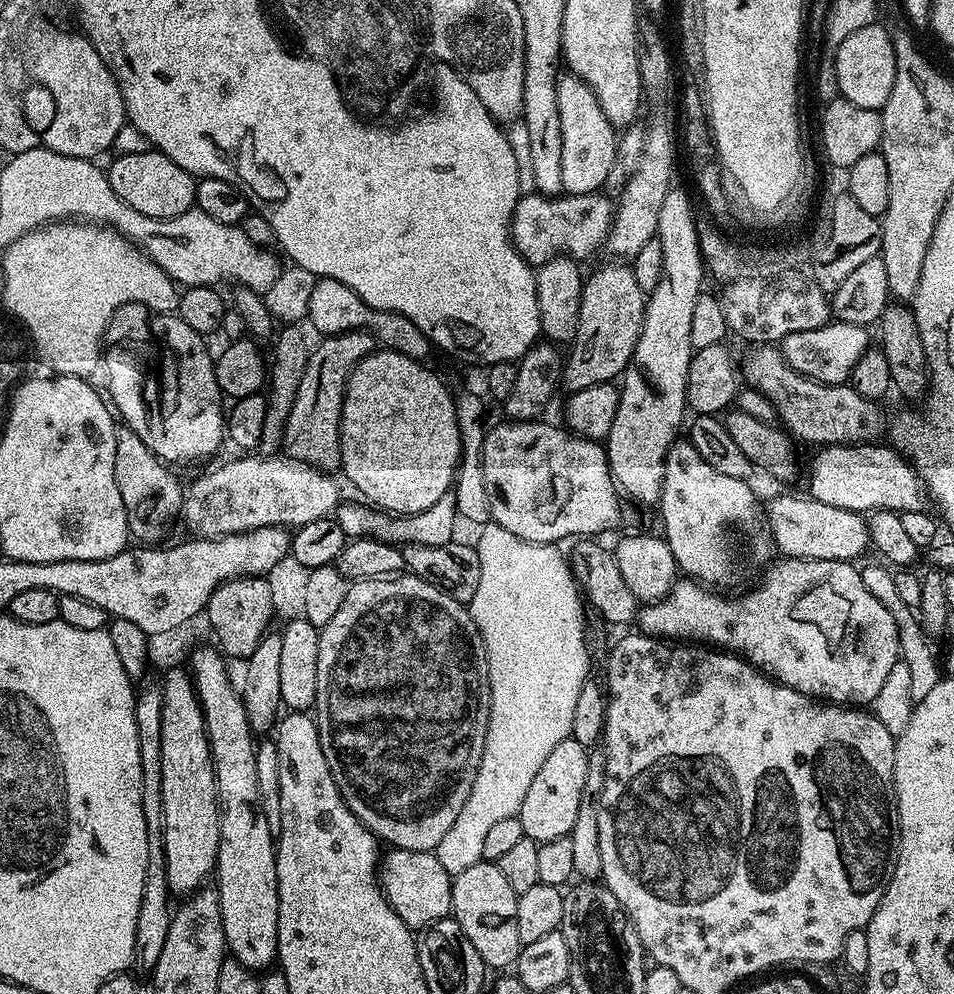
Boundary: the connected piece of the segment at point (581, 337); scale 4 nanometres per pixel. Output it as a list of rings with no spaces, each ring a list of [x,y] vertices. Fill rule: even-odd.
[[[631,267],[604,268],[587,277],[580,303],[580,325],[570,345],[572,353],[567,353],[562,364],[562,384],[569,393],[615,381],[631,365],[645,303],[646,293],[638,286]]]

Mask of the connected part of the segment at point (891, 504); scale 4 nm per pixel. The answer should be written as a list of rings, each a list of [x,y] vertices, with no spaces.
[[[867,442],[858,444],[833,444],[819,449],[820,452],[812,460],[808,468],[807,495],[818,502],[826,502],[826,506],[838,506],[842,510],[850,510],[861,514],[871,514],[890,510],[905,512],[906,510],[925,510],[929,507],[928,489],[920,481],[920,475],[912,469],[912,465],[896,451],[883,442]]]

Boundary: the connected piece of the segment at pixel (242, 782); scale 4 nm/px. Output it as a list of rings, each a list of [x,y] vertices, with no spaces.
[[[215,647],[212,648],[200,648],[191,653],[190,675],[204,711],[216,775],[216,799],[220,802],[222,839],[218,842],[214,887],[220,895],[224,942],[231,959],[244,968],[268,970],[278,960],[277,841],[262,810],[256,765],[257,741],[248,721],[243,695],[237,685],[236,688],[232,685],[224,669],[225,657]]]

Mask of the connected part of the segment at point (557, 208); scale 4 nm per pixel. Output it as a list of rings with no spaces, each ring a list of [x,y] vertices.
[[[600,192],[578,194],[577,196],[567,194],[559,196],[521,195],[520,201],[514,206],[514,214],[512,215],[512,230],[510,233],[512,244],[518,250],[520,257],[527,264],[531,264],[533,269],[540,268],[555,256],[571,256],[577,262],[584,262],[587,256],[595,254],[596,247],[599,244],[601,247],[607,241],[608,230],[612,227],[612,217],[614,215],[613,201],[610,202],[607,198],[609,199],[607,195]]]

